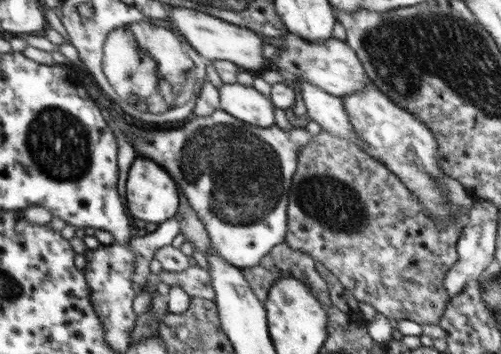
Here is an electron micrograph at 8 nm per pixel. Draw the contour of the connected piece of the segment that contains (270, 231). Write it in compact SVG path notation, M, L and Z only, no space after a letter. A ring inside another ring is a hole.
M218 108L210 116L193 115L174 130L146 132L132 128L132 134L136 136L134 149L140 152L139 156L146 156L158 163L180 186L182 194L205 226L211 248L226 262L240 269L253 267L260 264L260 260L274 246L284 243L288 222L287 202L297 169L297 155L314 136L305 127L290 128L287 132L286 126L278 124L262 128L242 122Z

